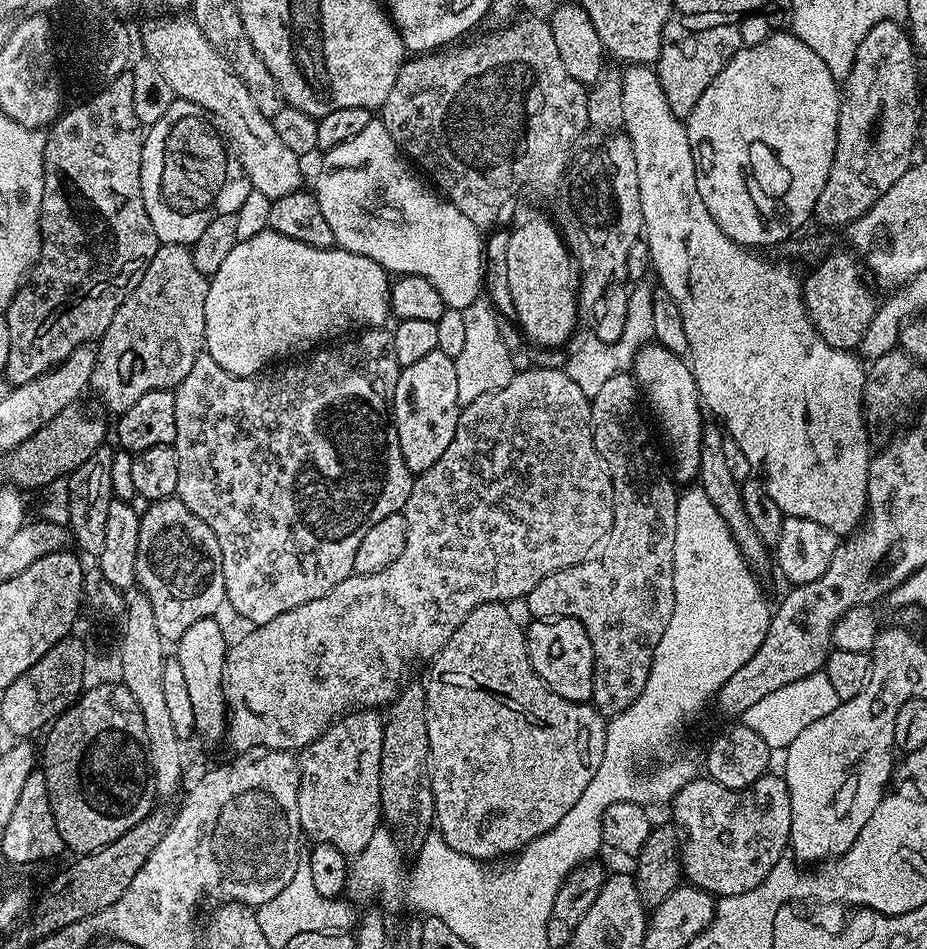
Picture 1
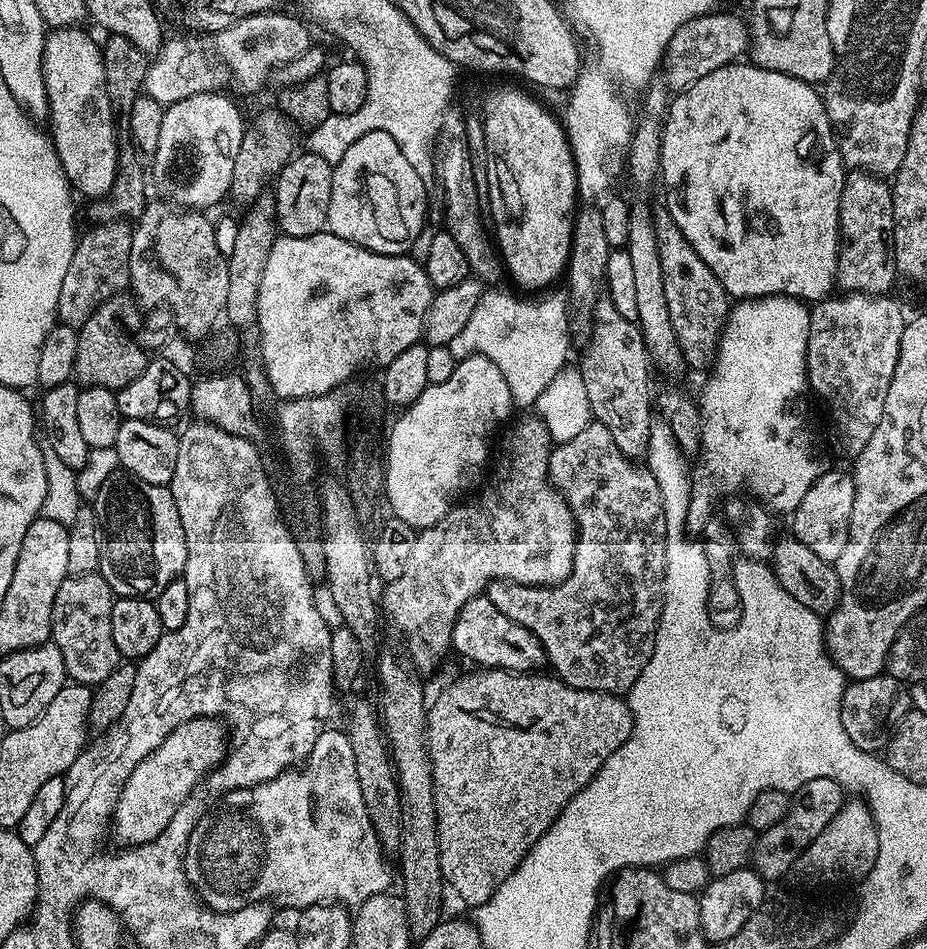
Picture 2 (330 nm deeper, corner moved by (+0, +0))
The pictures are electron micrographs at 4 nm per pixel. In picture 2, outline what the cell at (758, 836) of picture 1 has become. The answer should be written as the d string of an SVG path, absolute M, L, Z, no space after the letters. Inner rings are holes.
M814 778L814 782L806 782L806 786L797 788L791 797L786 818L757 835L756 848L750 861L751 867L755 868L756 873L766 882L779 882L796 867L798 858L807 850L810 842L814 842L814 838L818 838L818 834L826 830L830 818L838 814L845 799L845 789L830 778Z

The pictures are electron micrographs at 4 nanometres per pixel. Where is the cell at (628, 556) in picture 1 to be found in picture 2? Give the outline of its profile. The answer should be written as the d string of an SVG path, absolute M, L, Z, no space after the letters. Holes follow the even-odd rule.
M595 422L585 423L581 432L576 432L574 438L565 444L557 444L552 449L548 459L548 479L553 488L561 493L566 501L568 511L572 513L572 518L576 522L576 549L574 550L574 562L572 563L572 573L560 584L551 586L537 586L535 584L514 584L507 580L494 580L488 585L486 594L506 618L518 622L518 626L526 626L534 638L544 647L544 655L547 663L552 664L551 671L557 680L568 684L572 688L581 688L591 692L611 692L613 694L627 694L638 682L638 674L646 666L649 656L654 650L656 641L656 628L660 624L660 611L664 608L664 567L666 566L666 518L662 510L662 494L658 490L658 482L654 482L654 474L647 466L638 465L629 457L624 456L614 446L614 438L610 438L610 432L606 426Z

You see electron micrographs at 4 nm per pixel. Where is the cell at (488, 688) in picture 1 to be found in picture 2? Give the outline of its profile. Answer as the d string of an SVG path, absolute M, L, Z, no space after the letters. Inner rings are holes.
M490 668L476 670L473 676L464 676L456 680L436 701L431 701L428 709L428 757L432 763L432 793L436 803L436 829L440 843L440 861L444 883L452 888L471 906L479 906L487 902L496 892L501 882L523 861L524 855L538 842L542 834L560 816L561 810L574 798L576 794L586 787L594 777L596 771L630 738L632 733L632 712L628 709L627 699L611 692L591 692L581 688L572 688L557 680L555 675L540 676L544 674L521 674L518 672L505 672L503 668Z

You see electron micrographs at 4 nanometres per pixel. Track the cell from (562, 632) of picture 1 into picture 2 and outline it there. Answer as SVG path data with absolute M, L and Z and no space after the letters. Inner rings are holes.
M481 594L470 598L466 606L458 614L454 622L452 631L451 651L457 652L460 656L465 656L468 660L473 660L476 666L487 670L490 668L503 668L505 672L518 672L521 674L532 674L545 667L546 657L544 647L526 630L526 626L518 626L494 602L490 602L487 594Z

